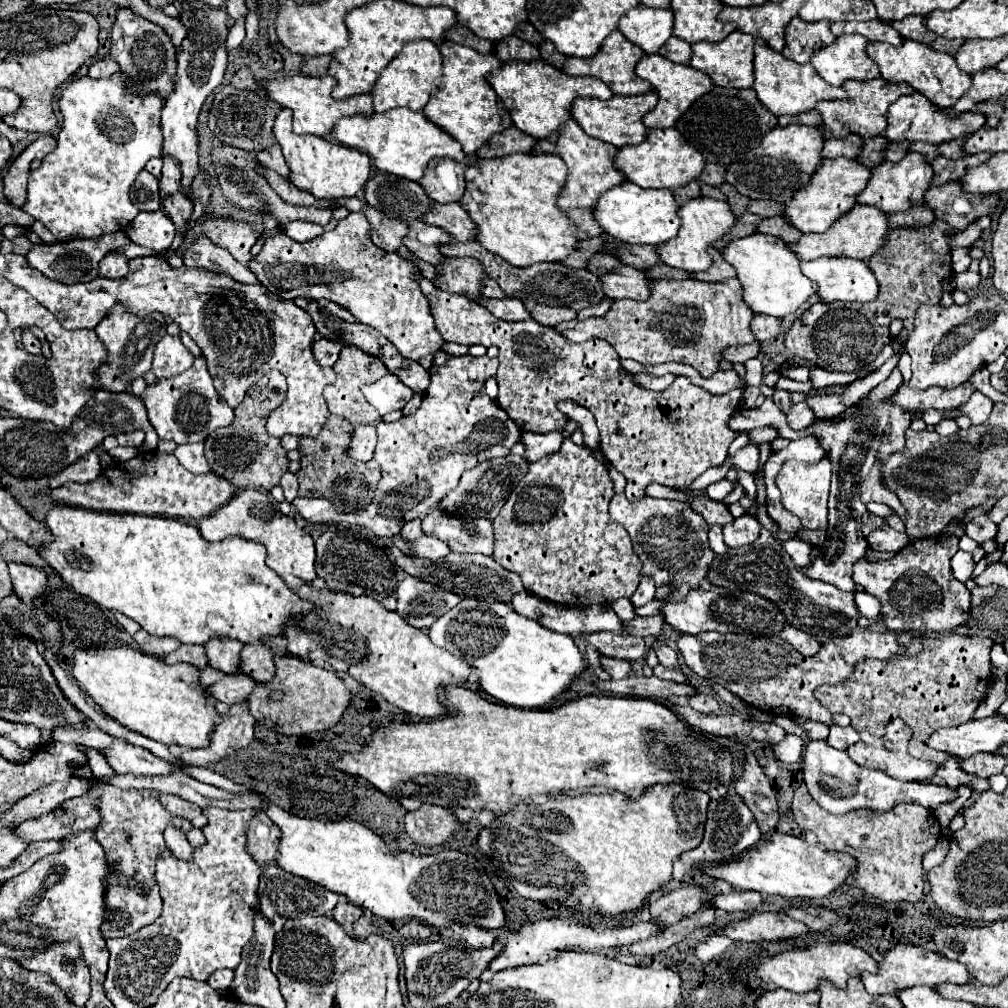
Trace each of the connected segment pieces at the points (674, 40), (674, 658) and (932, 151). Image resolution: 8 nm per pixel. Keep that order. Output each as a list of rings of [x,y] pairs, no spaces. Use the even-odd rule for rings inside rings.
[[[671,36],[671,40],[667,40],[665,46],[659,50],[661,56],[665,56],[665,58],[677,62],[677,64],[689,64],[691,52],[693,52],[691,44],[681,40],[681,38],[677,38],[677,36]]]
[[[661,644],[661,646],[657,648],[657,658],[659,658],[659,664],[663,664],[665,668],[671,668],[671,670],[683,670],[681,664],[679,664],[679,654],[677,654],[677,650],[673,650],[671,646]]]
[[[913,142],[909,150],[911,150],[911,152],[919,152],[919,154],[923,154],[923,156],[927,158],[927,162],[933,162],[933,160],[935,160],[935,158],[939,156],[939,148],[937,148],[935,144],[925,144],[925,142]]]

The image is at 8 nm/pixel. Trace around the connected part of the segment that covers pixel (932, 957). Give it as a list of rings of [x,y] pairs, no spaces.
[[[899,944],[895,948],[891,948],[887,954],[883,954],[883,964],[879,964],[879,972],[877,974],[869,974],[863,972],[861,980],[867,988],[869,994],[893,994],[897,996],[897,992],[901,992],[901,988],[913,988],[913,986],[937,986],[937,984],[967,984],[973,978],[969,976],[967,968],[955,960],[949,960],[937,952],[919,948],[919,946],[905,946]]]

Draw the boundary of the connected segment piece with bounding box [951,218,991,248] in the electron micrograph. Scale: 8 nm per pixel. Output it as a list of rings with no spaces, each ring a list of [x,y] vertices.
[[[979,218],[975,220],[967,230],[955,234],[951,238],[951,248],[959,248],[959,246],[969,246],[969,244],[975,244],[975,240],[983,234],[983,230],[987,230],[991,227],[991,218]]]

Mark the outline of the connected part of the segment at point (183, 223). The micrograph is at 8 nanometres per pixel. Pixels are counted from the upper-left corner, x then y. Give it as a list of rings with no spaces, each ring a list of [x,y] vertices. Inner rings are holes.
[[[161,191],[160,195],[163,196],[163,210],[169,214],[169,218],[173,218],[173,224],[177,226],[177,230],[181,228],[183,234],[187,234],[187,222],[191,220],[191,214],[193,214],[194,205],[187,196],[181,192],[171,195],[171,197],[165,197]]]

